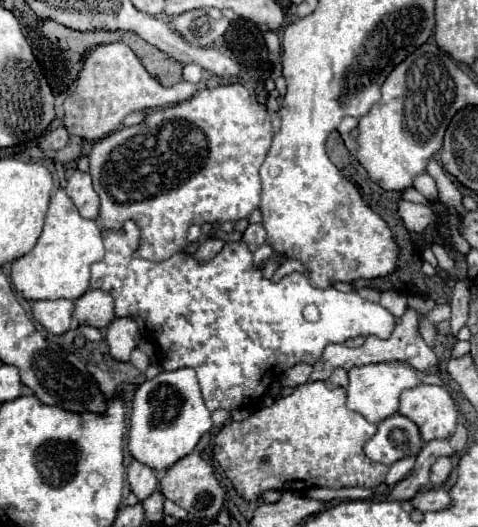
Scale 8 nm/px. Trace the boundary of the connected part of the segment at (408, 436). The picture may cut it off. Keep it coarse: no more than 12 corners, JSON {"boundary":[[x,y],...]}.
{"boundary":[[396,413],[378,423],[364,453],[384,465],[420,453],[416,423]]}

